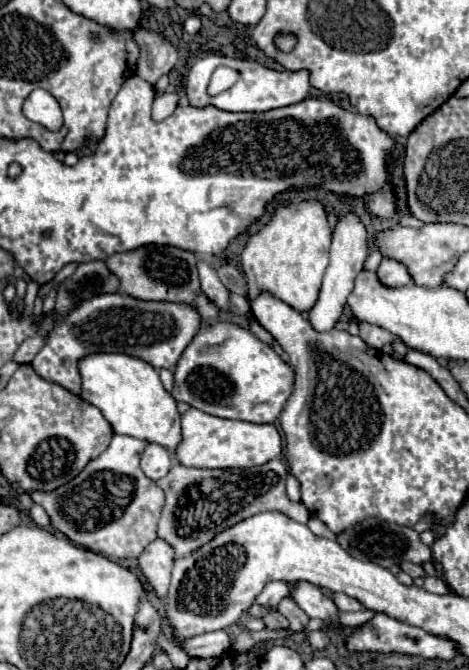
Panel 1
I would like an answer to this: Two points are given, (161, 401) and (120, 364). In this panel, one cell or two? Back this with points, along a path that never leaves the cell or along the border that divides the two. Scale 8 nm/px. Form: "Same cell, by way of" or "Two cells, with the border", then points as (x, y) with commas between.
Same cell, by way of (152, 395)

